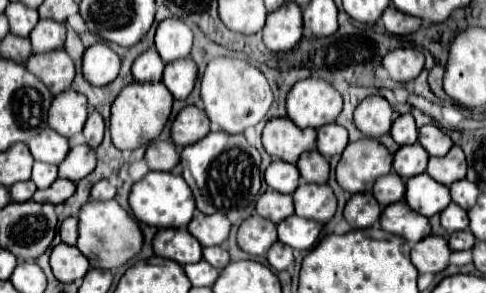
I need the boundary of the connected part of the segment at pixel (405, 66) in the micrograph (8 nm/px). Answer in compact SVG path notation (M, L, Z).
M397 48L383 58L383 66L395 82L409 82L423 70L425 56L415 48Z

